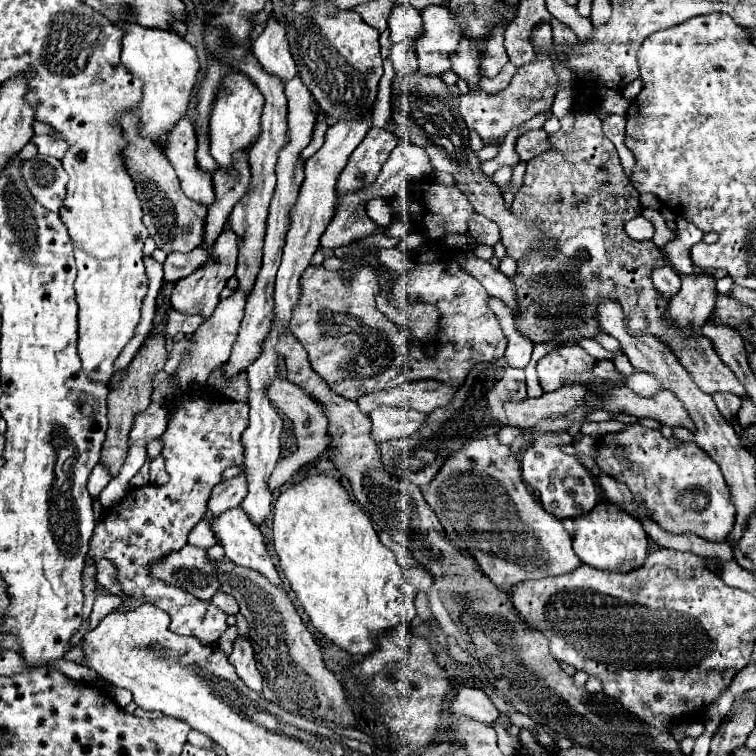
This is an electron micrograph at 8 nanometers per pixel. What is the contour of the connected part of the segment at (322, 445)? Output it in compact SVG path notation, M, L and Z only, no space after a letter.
M277 376L267 386L267 398L273 402L273 406L277 406L293 422L293 432L297 438L297 452L287 456L285 460L279 460L279 464L275 466L275 472L271 474L269 490L275 492L279 486L291 482L297 468L301 468L303 464L307 464L311 460L317 460L321 456L321 452L325 452L325 448L327 448L327 420L323 416L323 410L319 408L319 404L315 404L315 400L311 400L311 396L307 396L299 386L291 384L289 380L285 380L281 376Z

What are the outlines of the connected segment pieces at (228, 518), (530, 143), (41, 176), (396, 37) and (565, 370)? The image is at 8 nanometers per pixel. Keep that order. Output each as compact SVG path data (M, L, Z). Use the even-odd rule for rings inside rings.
M235 508L235 510L229 510L217 518L213 518L213 524L211 528L215 530L217 534L217 540L219 544L225 548L225 558L237 566L243 566L243 568L251 568L251 570L257 570L259 574L263 574L273 586L277 588L283 588L283 582L279 578L279 572L275 570L273 566L273 560L267 552L267 546L265 546L265 540L263 540L263 534L259 530L259 526L255 522L251 522L251 518L247 516L247 512L243 512L243 508Z
M545 130L527 132L521 138L517 138L517 154L521 156L523 162L529 162L531 158L539 156L545 150L551 150L551 142Z
M35 156L23 164L21 176L31 196L51 212L59 212L67 186L67 172L61 160L49 156Z
M411 4L393 6L393 12L387 22L389 22L389 32L391 32L391 42L415 40L423 26L419 12Z
M561 346L543 356L537 362L537 374L543 392L553 392L561 388L571 374L589 372L597 360L589 356L581 346ZM549 380L549 382L547 382Z

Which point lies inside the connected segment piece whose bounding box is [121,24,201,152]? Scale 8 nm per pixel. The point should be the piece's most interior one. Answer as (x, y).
(168, 65)

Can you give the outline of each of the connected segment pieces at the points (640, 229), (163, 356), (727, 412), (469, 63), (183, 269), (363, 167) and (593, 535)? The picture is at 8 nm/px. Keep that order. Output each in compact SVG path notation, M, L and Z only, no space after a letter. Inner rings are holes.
M639 214L625 224L625 232L635 240L651 240L653 238L653 224Z
M169 308L165 310L161 324L155 328L155 336L145 344L145 348L141 346L137 350L137 354L133 356L133 360L127 368L127 376L121 382L117 382L115 388L111 388L109 398L107 398L107 402L109 402L109 430L107 430L107 440L103 444L101 462L109 468L113 478L119 474L119 468L125 462L127 448L129 448L129 444L127 444L129 430L133 426L135 416L145 412L145 408L151 404L151 378L155 372L163 370L163 362L167 360L167 350L165 350L165 322L169 318L167 312L169 312Z
M717 392L713 394L712 397L715 404L717 404L717 408L719 408L719 412L721 412L727 420L735 418L737 410L741 408L741 398L739 398L739 396L735 396L735 394L731 394L731 392Z
M461 40L455 54L451 54L451 70L469 82L471 90L479 90L479 68L477 68L477 48L471 48L471 40Z
M213 246L209 248L195 248L195 252L183 254L183 252L171 252L163 264L167 282L177 282L189 274L193 274L197 268L205 266L213 258Z
M371 128L363 138L363 142L349 156L349 162L339 176L339 188L337 188L339 196L359 190L361 186L373 184L379 176L381 166L387 162L395 146L397 146L395 134L391 134L389 130Z
M597 504L591 512L575 518L575 534L573 534L573 550L583 560L583 564L589 564L593 568L613 570L613 572L627 572L633 568L639 568L643 560L649 554L647 534L639 520L635 520L631 514L615 508L613 504Z

